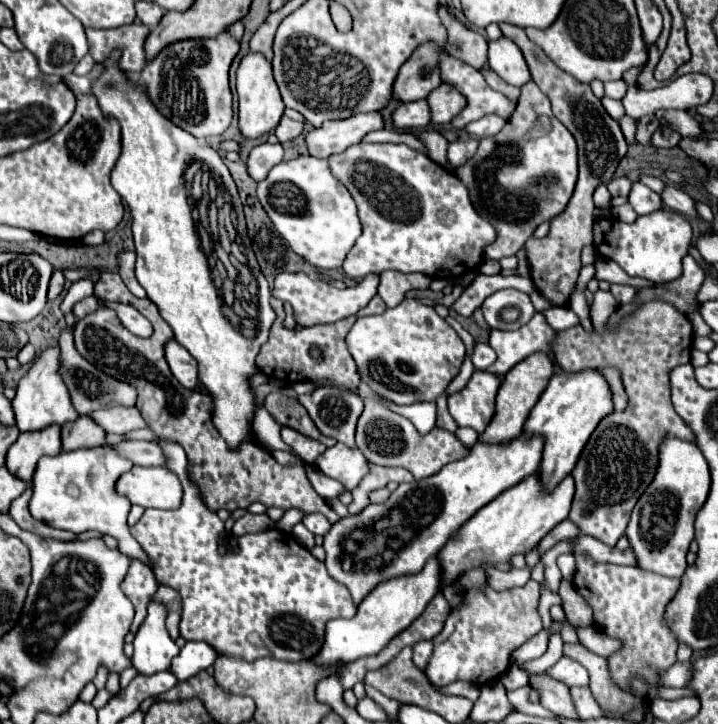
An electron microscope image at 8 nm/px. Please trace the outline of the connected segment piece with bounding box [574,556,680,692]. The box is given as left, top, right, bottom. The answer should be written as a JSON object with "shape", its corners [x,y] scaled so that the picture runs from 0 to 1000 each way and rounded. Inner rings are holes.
{"shape":[[[802,768],[802,776],[805,785],[799,796],[799,809],[825,837],[830,865],[869,887],[869,895],[847,909],[855,942],[875,956],[877,934],[891,931],[900,942],[916,948],[914,928],[928,925],[942,914],[944,890],[939,876],[922,862],[922,851],[928,834],[942,820],[947,801],[897,790],[883,782],[830,779],[816,768]]]}

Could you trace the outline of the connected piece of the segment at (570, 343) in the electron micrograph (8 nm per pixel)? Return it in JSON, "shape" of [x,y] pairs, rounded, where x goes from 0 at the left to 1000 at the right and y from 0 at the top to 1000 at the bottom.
{"shape":[[[903,417],[891,428],[886,428],[883,436],[872,439],[861,461],[844,459],[841,464],[825,459],[819,461],[811,450],[799,450],[794,456],[777,459],[777,467],[772,472],[772,486],[777,494],[777,503],[786,514],[805,514],[808,506],[855,506],[864,511],[864,522],[869,530],[869,539],[875,544],[875,561],[866,569],[850,569],[825,597],[819,613],[813,616],[808,635],[799,646],[799,666],[802,666],[802,682],[797,691],[794,713],[791,718],[799,721],[811,738],[819,738],[844,754],[858,754],[858,749],[869,740],[877,707],[889,688],[897,682],[900,671],[911,663],[911,649],[916,646],[916,616],[919,605],[947,605],[969,613],[967,597],[955,591],[950,577],[942,572],[933,555],[933,528],[930,517],[939,506],[958,503],[961,500],[961,478],[967,470],[964,450],[953,434],[947,434],[939,423],[928,417]]]}

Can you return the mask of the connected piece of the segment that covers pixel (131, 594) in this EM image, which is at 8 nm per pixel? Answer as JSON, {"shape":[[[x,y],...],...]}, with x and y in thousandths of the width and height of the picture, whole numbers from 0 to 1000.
{"shape":[[[184,771],[181,787],[178,787],[175,798],[170,801],[170,815],[189,840],[189,851],[187,851],[187,859],[181,867],[184,873],[189,873],[203,854],[203,840],[209,834],[212,820],[220,815],[220,804],[214,798],[212,785],[206,779]]]}

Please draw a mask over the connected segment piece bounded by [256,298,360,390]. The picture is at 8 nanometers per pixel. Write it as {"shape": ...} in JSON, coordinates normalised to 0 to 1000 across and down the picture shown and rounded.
{"shape":[[[379,412],[376,420],[384,431],[384,442],[376,453],[373,472],[362,481],[362,489],[357,494],[357,506],[365,517],[368,517],[368,508],[373,508],[376,517],[382,517],[387,525],[396,525],[401,530],[454,525],[457,533],[476,536],[476,539],[493,539],[501,530],[499,508],[493,506],[493,497],[487,494],[487,486],[482,481],[482,461],[487,459],[487,450],[496,445],[496,436],[471,442],[465,448],[440,448],[432,453],[398,456],[393,450],[393,442],[396,442],[393,417]]]}

